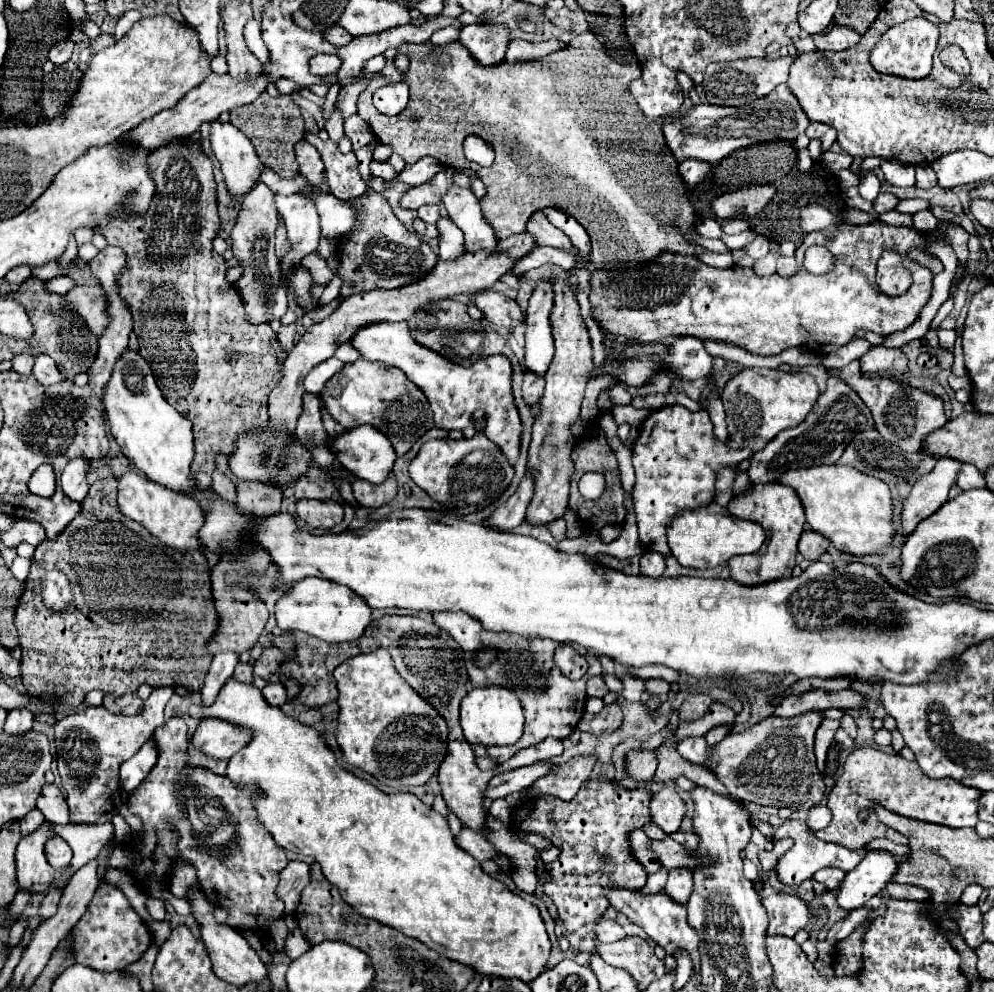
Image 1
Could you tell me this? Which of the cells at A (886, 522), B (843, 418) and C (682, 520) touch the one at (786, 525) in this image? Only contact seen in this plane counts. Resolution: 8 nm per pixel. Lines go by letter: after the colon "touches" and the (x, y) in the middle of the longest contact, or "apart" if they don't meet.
A: touches (796, 495)
B: touches (763, 483)
C: touches (752, 521)

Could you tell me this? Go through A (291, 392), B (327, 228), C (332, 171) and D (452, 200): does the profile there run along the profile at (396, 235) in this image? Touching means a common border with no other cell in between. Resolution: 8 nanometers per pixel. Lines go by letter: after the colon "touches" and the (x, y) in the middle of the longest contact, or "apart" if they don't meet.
A: touches (395, 287)
B: touches (356, 220)
C: touches (356, 197)
D: apart

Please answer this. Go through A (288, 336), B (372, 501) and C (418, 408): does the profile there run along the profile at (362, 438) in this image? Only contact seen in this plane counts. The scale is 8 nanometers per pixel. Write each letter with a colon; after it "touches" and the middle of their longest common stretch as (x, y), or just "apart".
A: apart
B: touches (372, 483)
C: touches (380, 431)

